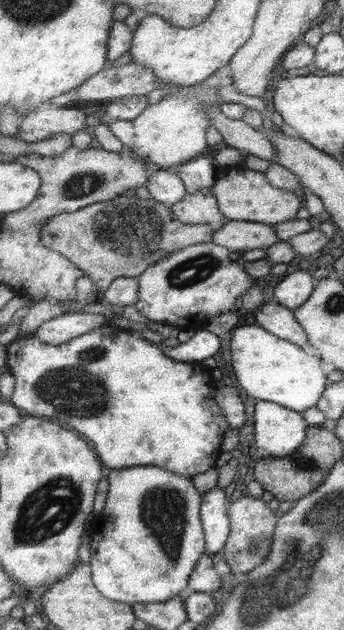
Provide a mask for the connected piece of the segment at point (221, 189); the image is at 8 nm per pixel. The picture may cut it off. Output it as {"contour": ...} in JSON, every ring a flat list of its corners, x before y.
{"contour":[[242,166,241,168,226,168,218,177,212,192,219,200,220,210,227,221,259,222,260,224,276,224,292,220,300,208,298,196,292,191,276,190,268,184,262,173]]}

